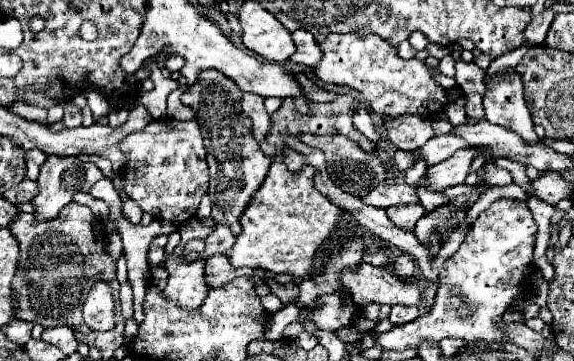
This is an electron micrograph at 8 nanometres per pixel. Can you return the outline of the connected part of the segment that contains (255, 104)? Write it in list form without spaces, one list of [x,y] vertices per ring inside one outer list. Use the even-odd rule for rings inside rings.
[[[243,93],[243,99],[241,99],[241,109],[243,109],[243,113],[245,113],[245,117],[253,117],[253,123],[257,125],[259,123],[259,119],[261,117],[265,117],[265,121],[267,121],[267,111],[265,111],[265,107],[263,107],[263,97],[259,97],[259,95],[253,95],[253,93]]]

